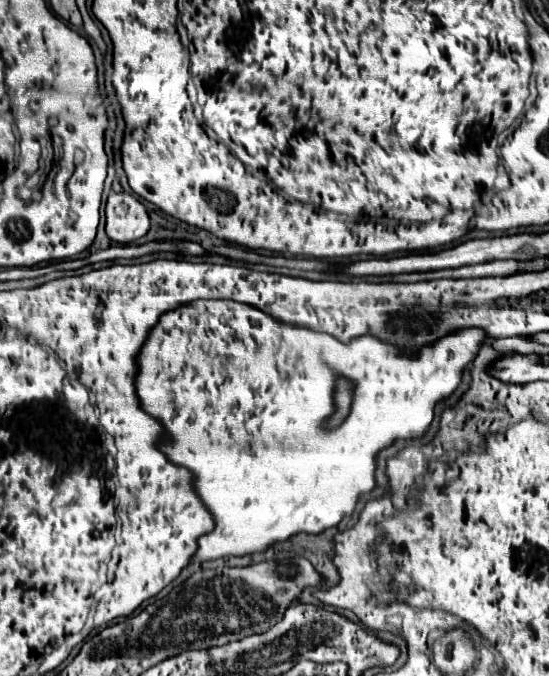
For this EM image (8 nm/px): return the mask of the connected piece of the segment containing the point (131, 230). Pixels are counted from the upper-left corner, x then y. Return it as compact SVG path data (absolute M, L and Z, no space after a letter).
M112 192L106 202L106 234L128 244L142 238L150 230L150 218L146 208L126 192Z

